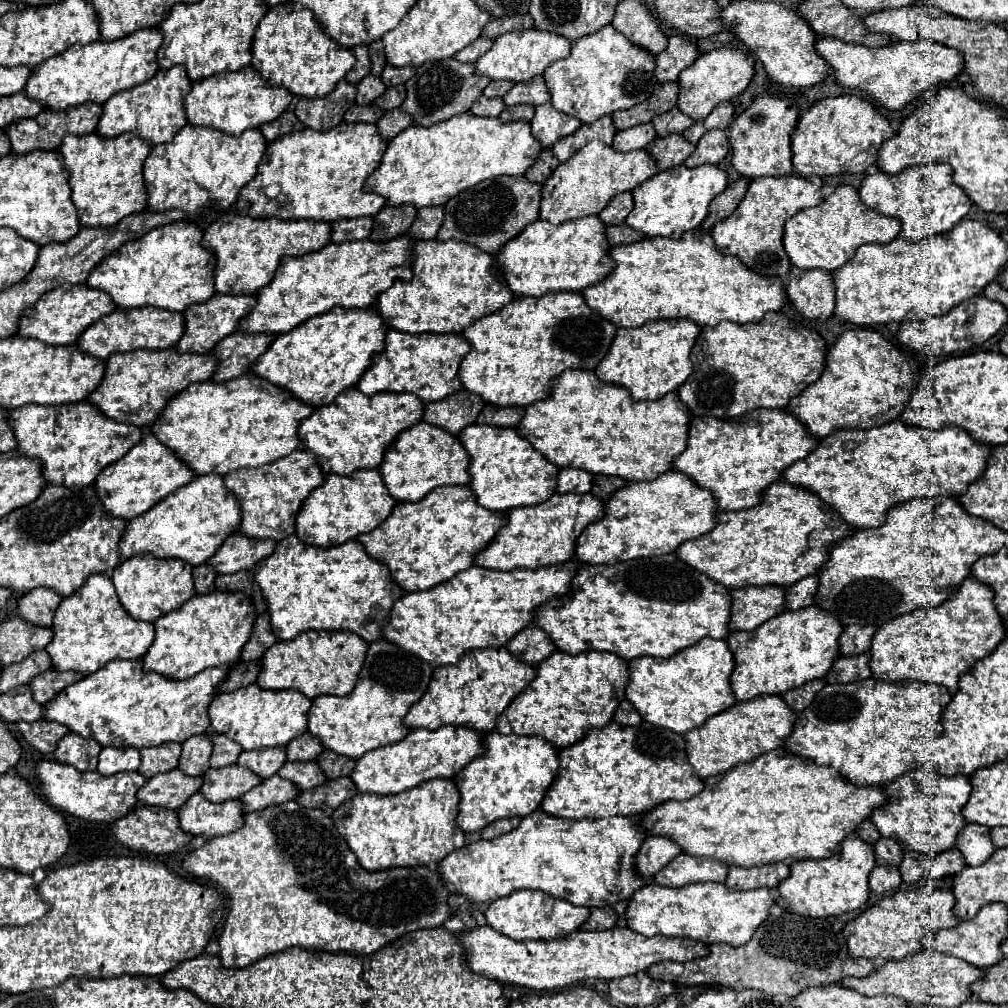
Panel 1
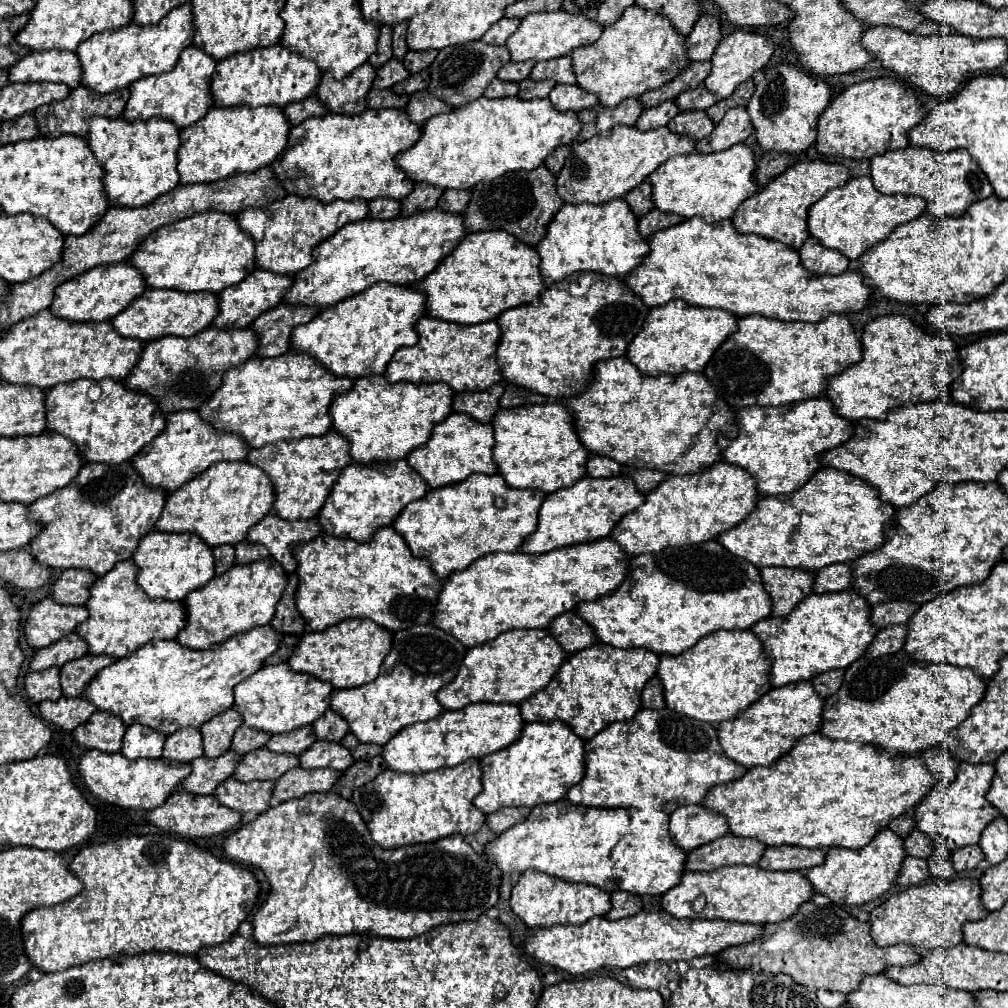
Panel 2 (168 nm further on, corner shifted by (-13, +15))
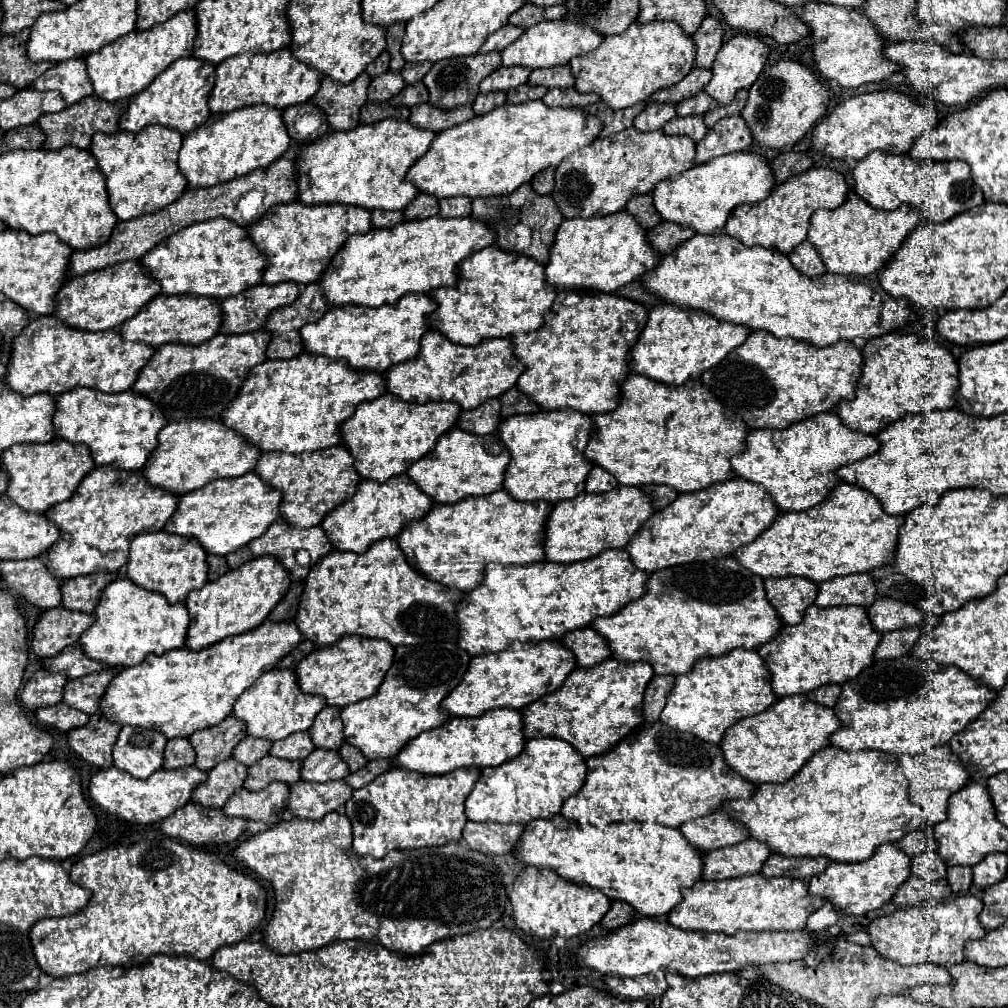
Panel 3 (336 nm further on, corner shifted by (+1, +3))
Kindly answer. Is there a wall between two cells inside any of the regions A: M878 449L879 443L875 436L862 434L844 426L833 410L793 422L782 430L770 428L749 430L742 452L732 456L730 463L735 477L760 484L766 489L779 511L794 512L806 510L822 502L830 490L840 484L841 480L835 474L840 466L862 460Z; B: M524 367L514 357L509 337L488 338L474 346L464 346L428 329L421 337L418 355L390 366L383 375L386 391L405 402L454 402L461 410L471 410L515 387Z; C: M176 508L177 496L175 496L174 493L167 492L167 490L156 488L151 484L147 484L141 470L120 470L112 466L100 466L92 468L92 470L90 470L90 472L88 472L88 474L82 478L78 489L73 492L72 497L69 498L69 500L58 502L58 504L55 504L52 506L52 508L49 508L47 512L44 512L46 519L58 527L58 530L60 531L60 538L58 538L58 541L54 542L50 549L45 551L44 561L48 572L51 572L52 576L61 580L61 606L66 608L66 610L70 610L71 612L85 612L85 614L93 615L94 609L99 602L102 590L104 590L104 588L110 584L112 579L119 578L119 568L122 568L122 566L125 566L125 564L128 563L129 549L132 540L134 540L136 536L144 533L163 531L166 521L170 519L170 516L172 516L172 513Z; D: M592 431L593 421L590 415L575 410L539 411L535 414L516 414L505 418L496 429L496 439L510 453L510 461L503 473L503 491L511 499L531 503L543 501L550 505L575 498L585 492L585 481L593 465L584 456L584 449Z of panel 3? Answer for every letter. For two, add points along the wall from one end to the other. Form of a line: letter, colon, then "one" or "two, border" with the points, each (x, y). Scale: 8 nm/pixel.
A: one
B: one
C: two, border (117, 571), (100, 570), (69, 577), (61, 581)
D: one

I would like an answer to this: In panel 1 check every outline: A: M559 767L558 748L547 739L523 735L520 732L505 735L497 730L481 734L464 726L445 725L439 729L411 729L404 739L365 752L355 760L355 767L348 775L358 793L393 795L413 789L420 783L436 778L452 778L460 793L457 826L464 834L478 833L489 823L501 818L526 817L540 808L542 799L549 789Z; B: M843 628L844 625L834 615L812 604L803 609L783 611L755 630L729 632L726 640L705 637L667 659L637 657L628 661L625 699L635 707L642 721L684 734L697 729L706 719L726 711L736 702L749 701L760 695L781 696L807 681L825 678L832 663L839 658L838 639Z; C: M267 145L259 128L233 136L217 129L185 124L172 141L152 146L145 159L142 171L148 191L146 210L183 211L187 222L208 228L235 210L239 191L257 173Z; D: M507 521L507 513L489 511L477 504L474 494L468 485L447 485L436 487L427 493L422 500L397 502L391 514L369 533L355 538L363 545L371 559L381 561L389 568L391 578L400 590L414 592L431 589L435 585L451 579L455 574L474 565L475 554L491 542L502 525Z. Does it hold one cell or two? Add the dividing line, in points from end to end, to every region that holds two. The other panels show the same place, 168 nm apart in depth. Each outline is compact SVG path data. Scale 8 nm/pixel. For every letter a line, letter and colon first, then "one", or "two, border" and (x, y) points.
A: two, border (484, 734), (481, 741), (482, 751), (463, 766), (452, 778)
B: two, border (726, 640), (725, 642), (728, 645), (733, 660), (733, 667), (728, 681), (736, 701)
C: one
D: one

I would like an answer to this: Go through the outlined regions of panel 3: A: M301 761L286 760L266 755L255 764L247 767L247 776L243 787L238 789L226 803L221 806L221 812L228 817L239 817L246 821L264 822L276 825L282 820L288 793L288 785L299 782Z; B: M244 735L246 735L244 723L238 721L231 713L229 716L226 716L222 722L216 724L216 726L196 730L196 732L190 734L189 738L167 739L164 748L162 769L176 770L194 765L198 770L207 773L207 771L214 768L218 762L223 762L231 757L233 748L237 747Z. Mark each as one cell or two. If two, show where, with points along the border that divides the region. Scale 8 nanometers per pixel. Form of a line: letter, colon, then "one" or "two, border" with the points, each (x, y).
A: two, border (287, 785), (283, 782), (275, 781), (257, 790), (242, 788)
B: two, border (188, 738), (187, 740), (194, 750), (194, 764)

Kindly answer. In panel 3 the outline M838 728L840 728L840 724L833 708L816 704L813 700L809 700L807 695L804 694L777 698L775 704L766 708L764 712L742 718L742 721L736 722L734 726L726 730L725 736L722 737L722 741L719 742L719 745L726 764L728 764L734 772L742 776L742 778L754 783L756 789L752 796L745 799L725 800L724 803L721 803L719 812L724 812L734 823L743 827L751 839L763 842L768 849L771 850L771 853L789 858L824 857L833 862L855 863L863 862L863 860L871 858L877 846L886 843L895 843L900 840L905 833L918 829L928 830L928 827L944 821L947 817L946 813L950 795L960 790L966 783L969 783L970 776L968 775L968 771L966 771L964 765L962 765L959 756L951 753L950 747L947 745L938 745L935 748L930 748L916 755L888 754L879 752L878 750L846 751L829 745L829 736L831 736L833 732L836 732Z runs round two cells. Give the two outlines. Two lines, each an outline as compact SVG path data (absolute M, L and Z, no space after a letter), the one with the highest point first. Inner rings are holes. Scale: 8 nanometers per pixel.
M807 695L777 698L764 712L742 718L728 728L719 742L724 761L754 785L787 782L817 750L829 745L829 736L840 728L833 708L816 704Z
M828 745L825 748L821 748L821 750L817 750L817 752L806 761L804 766L802 766L802 769L800 769L799 772L796 772L792 778L789 778L787 782L757 784L752 796L745 799L725 800L724 803L721 803L719 812L724 812L734 823L743 827L751 839L763 842L768 849L771 850L771 853L789 858L824 857L833 862L863 862L863 860L871 858L874 855L877 846L886 843L895 843L900 840L905 833L918 829L928 830L928 827L944 821L947 817L946 813L950 795L960 790L966 783L969 783L969 779L970 776L968 775L968 771L966 771L964 765L962 765L959 756L951 753L950 747L947 745L938 745L935 748L930 748L925 752L916 755L888 754L879 752L878 750L846 751Z

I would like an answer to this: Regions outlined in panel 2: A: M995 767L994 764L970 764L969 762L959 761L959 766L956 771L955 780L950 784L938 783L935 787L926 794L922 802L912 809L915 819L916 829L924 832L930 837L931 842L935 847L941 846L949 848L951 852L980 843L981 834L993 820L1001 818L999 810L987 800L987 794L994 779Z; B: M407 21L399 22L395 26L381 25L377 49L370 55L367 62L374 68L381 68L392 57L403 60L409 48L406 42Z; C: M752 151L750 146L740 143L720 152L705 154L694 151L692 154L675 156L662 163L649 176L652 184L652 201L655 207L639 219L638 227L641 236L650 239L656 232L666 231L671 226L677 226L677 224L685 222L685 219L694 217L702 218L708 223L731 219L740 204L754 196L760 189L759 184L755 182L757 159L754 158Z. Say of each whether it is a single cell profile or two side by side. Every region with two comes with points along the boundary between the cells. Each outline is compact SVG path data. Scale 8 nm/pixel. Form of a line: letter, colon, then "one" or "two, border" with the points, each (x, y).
A: one
B: two, border (393, 27), (391, 41), (393, 56)
C: two, border (654, 207), (662, 211), (682, 215), (685, 218)

